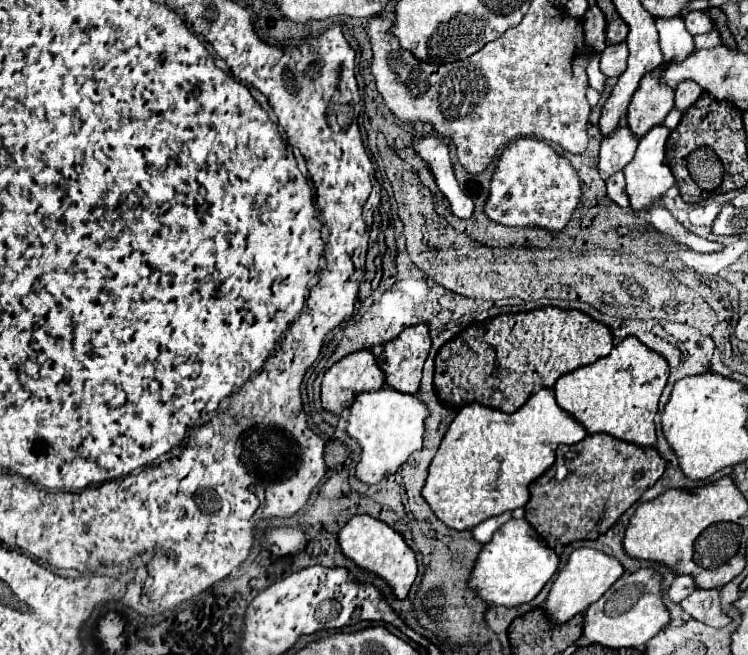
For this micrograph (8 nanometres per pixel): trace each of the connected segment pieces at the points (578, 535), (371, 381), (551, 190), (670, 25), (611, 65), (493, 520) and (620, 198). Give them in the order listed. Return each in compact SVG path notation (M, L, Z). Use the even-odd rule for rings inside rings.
M592 433L586 435L580 443L576 445L560 445L556 449L556 461L554 465L540 475L532 485L530 485L530 501L526 503L526 521L538 531L538 535L550 545L568 545L572 541L580 539L596 539L596 535L606 533L618 519L620 515L640 499L640 495L652 487L664 473L666 459L658 453L656 447L638 447L634 443L626 443L622 439L616 439L606 433ZM558 467L566 467L566 477L562 481L556 479ZM636 473L644 473L642 479L636 479Z
M370 349L346 355L334 363L322 379L322 405L332 413L342 413L354 397L384 385L384 373Z
M518 139L508 145L498 159L484 211L492 221L508 227L542 227L548 231L560 231L578 203L580 183L576 171L564 156L557 154L544 141Z
M680 17L656 19L656 29L660 31L660 47L666 63L682 63L696 51L694 39L684 29L684 21Z
M624 41L608 45L600 55L600 71L606 77L620 77L626 69L626 61L628 61L628 45Z
M506 511L506 513L502 513L502 515L496 515L496 517L490 517L490 519L482 521L480 525L476 525L476 527L472 529L474 539L480 541L480 543L488 543L488 541L492 539L494 531L496 531L498 527L502 527L508 519L512 519L512 513L510 513L510 511Z
M618 171L610 179L606 179L606 187L608 187L608 197L616 205L620 205L620 207L628 207L630 205L630 197L626 193L626 181L624 181L624 173L622 171Z

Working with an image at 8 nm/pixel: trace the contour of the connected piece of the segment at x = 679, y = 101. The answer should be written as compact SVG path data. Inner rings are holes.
M682 81L676 87L676 107L680 111L686 111L690 105L696 103L696 99L702 95L702 87L694 81Z

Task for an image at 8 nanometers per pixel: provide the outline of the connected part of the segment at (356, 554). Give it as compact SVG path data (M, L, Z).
M354 515L346 527L340 531L338 535L338 543L342 547L342 553L352 559L358 567L362 569L368 569L368 571L374 571L376 575L384 577L392 589L394 589L394 595L398 599L404 599L418 575L418 563L416 563L416 555L414 551L406 545L404 537L394 531L388 523L380 521L380 519L374 519L370 515Z

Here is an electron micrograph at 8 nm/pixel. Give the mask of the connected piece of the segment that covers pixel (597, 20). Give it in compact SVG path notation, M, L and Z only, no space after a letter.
M590 7L584 15L584 37L588 49L600 53L606 47L606 17L600 7Z

